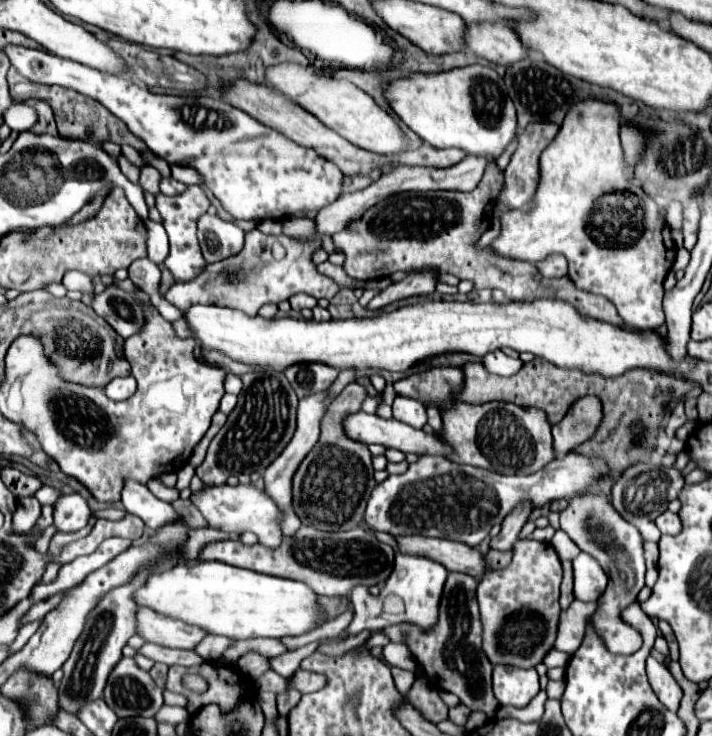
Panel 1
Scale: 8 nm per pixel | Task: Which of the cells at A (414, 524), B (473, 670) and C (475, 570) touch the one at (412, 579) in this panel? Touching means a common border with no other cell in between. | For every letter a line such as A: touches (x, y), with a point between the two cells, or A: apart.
A: apart
B: touches (438, 613)
C: touches (425, 557)

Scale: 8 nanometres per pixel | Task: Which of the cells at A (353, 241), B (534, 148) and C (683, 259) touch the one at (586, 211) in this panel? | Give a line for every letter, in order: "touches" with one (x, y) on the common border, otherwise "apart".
A: touches (597, 295)
B: touches (539, 171)
C: touches (673, 260)

